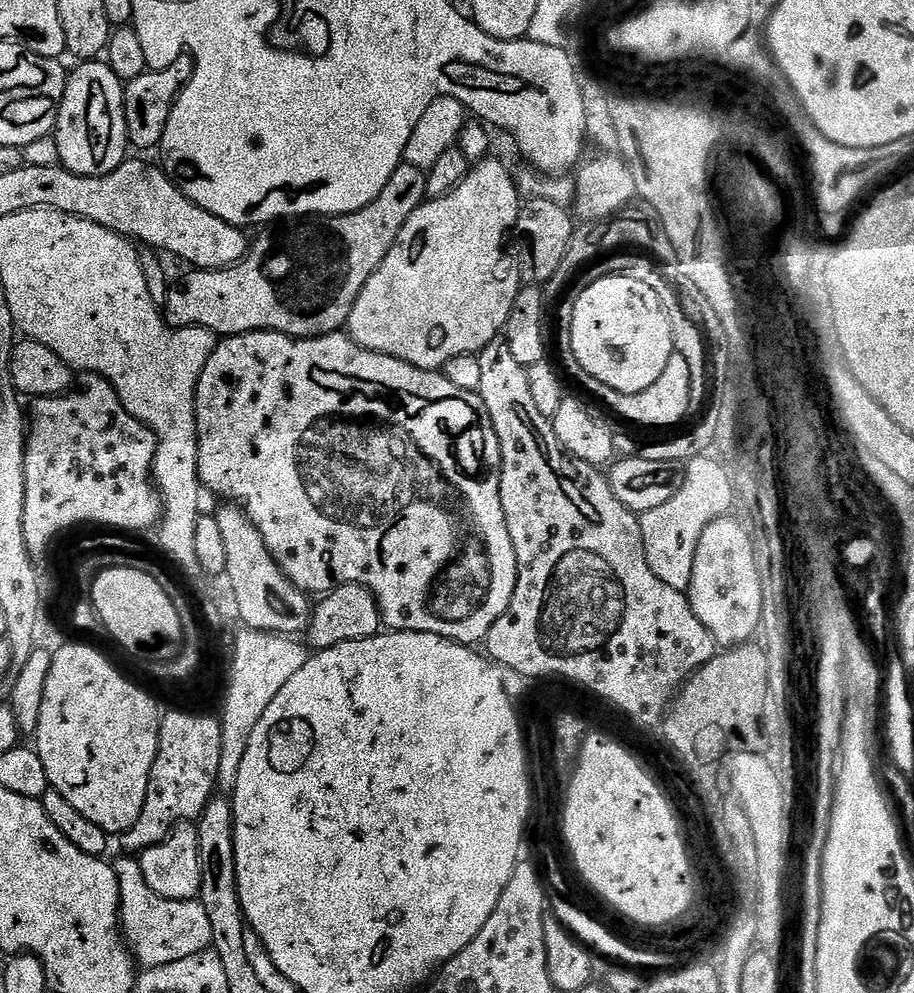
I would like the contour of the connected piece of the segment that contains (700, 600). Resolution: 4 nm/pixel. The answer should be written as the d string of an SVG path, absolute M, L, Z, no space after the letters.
M729 514L719 516L714 522L710 522L710 526L706 526L706 530L702 530L702 538L698 538L698 550L694 550L694 574L690 574L690 586L687 590L688 601L690 602L690 610L694 610L694 614L698 618L698 622L702 622L702 626L706 626L706 630L710 630L710 634L716 639L717 645L721 649L737 648L739 644L749 643L761 631L762 620L762 585L761 575L758 574L757 559L754 556L754 542L752 541L752 532L740 520L735 520L735 515Z

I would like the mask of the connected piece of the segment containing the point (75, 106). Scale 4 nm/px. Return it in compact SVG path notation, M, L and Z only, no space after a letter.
M84 62L76 67L80 68L71 69L68 72L66 90L60 103L54 129L58 160L64 169L79 176L105 176L124 163L130 152L126 114L121 110L124 99L124 84L106 62Z

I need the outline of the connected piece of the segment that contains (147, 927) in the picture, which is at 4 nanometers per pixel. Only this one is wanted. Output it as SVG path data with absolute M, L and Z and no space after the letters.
M124 859L128 860L115 861L114 867L120 887L120 927L133 957L145 969L150 969L209 951L212 934L206 906L202 906L199 899L171 900L154 894L142 878L139 859Z

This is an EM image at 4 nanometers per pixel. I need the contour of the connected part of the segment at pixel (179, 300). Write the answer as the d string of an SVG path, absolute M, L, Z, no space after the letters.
M402 162L398 166L398 170L394 170L390 182L386 182L386 190L382 190L382 194L378 194L378 198L374 198L374 202L370 202L370 206L366 206L357 212L342 214L341 216L310 216L307 218L289 219L287 222L276 226L281 226L281 228L273 227L271 230L261 231L264 233L257 240L253 239L251 241L248 255L237 264L233 264L231 268L189 271L189 276L182 277L177 284L175 281L168 289L166 319L169 325L173 328L204 328L220 338L241 336L247 332L281 332L284 336L295 336L297 338L330 336L339 333L347 325L350 314L354 310L354 302L358 300L358 294L362 294L366 282L374 274L374 270L378 270L378 266L386 258L386 254L390 254L390 250L394 246L394 242L398 238L402 226L406 226L410 214L414 214L414 210L418 210L418 206L424 203L428 196L428 191L426 190L427 181L428 177L425 169L415 168Z

